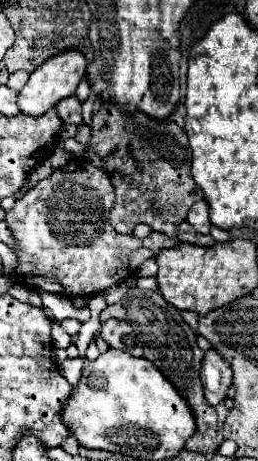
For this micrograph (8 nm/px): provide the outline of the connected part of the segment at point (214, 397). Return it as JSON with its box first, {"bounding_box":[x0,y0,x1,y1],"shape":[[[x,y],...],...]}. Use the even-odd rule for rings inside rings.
{"bounding_box":[201,349,233,407],"shape":[[[209,349],[205,353],[205,359],[203,359],[201,379],[203,379],[205,399],[207,399],[207,403],[211,403],[215,407],[227,397],[227,391],[233,383],[231,365],[219,353]]]}

